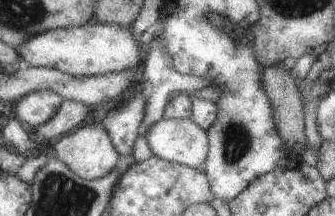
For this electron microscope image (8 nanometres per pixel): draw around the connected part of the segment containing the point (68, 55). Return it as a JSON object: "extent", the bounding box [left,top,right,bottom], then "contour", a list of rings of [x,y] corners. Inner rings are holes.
{"extent":[18,21,141,76],"contour":[[[92,21],[86,26],[41,32],[18,48],[19,55],[30,67],[48,67],[72,76],[94,76],[117,73],[139,66],[141,43],[132,26]]]}

